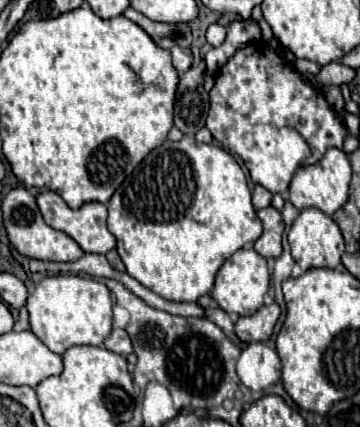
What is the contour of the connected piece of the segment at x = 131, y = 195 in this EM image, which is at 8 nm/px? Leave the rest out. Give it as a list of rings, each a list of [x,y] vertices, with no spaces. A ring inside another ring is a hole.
[[[182,137],[180,141],[164,141],[160,147],[156,147],[154,151],[148,153],[148,157],[134,169],[132,173],[132,181],[128,185],[120,185],[116,189],[116,193],[112,195],[112,199],[108,201],[108,229],[114,233],[116,241],[118,241],[118,255],[126,267],[126,273],[130,277],[134,277],[138,283],[142,283],[146,289],[154,291],[156,295],[168,299],[168,301],[176,301],[176,303],[184,303],[184,301],[198,301],[198,297],[210,293],[212,285],[214,285],[214,277],[218,273],[218,269],[222,267],[222,263],[236,253],[242,247],[250,247],[260,235],[262,235],[262,223],[256,217],[256,211],[252,207],[252,197],[250,197],[250,189],[244,177],[244,171],[240,169],[240,165],[236,163],[236,159],[226,153],[222,147],[218,145],[206,145],[206,143],[196,143],[192,137]]]

